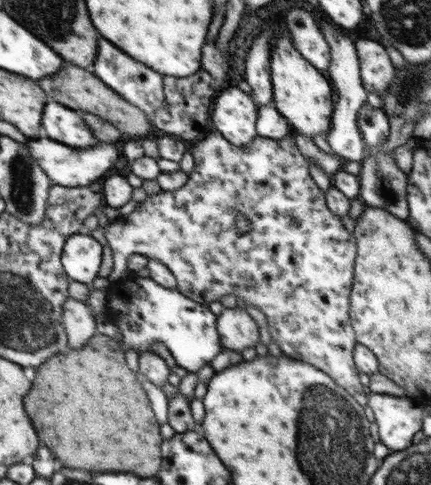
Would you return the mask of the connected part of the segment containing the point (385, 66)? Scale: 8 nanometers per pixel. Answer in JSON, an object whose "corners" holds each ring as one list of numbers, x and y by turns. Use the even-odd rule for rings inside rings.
{"corners":[[360,38,360,40,354,41,363,87,367,92,385,94,385,90,389,88,388,85,397,75,397,69,393,65,387,49,373,39]]}

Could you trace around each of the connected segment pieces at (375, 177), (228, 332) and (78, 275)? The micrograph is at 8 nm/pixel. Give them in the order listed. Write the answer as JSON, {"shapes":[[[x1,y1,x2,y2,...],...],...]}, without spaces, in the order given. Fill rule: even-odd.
{"shapes":[[[380,151,375,157,366,156,362,160,362,168,359,172,361,191,359,199,364,207,380,208,401,220,407,221,408,199,407,199,407,174,397,165,394,159,394,151]],[[238,306,224,308,218,315,218,334,221,335,222,346,239,353,261,341,257,321,249,311]],[[83,230,70,236,65,242,62,263,65,264,65,273,72,280,89,285,98,276,100,260,102,246]]]}

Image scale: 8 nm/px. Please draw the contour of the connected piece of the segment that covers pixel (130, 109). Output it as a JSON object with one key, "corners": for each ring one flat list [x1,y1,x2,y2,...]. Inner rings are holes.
{"corners":[[66,62,57,74,42,78,38,84,42,90,46,91,46,94,50,95,52,100,56,100,56,102,62,103,79,113,98,115,100,118,113,123,121,131,121,134,127,134,132,139,134,136,142,136,144,139,144,136,152,134,152,130,154,130,154,126,146,120,146,113,141,108,128,102,117,91,102,82,101,78,96,78,91,69],[146,124,148,124,148,132,146,132]]}

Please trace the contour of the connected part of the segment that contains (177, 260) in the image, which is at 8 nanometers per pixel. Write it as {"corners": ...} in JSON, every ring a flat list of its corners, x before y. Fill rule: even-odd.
{"corners":[[216,130,208,133,206,138,197,141,196,145,191,149,195,167,189,179,180,190,162,191,162,193,148,195,144,202,137,204,137,208,126,216,119,218,108,224,108,228,103,228,104,236,114,254,114,269,107,277,111,283,123,281,128,275,129,258,133,254,141,254,149,260,158,260,175,275,177,280,177,289,182,294,189,296,196,302,209,305,210,302,219,301,226,294,234,294,238,298,242,298,245,306,256,307,266,315,268,321,268,330,273,342,276,342,284,355,307,362,309,365,315,366,329,374,342,388,345,388,354,398,354,400,364,406,367,404,369,395,367,388,360,383,358,377,359,370,356,368,353,359,353,350,357,345,356,336,352,329,349,308,350,293,354,278,354,262,357,256,357,245,354,234,348,232,341,222,341,217,334,215,326,206,323,190,315,183,309,171,309,162,297,147,294,134,288,134,280,140,264,138,257,136,252,142,244,147,234,145,226,139,221,132],[246,216,250,220,250,232,244,235,238,233,236,229,236,217]]}

